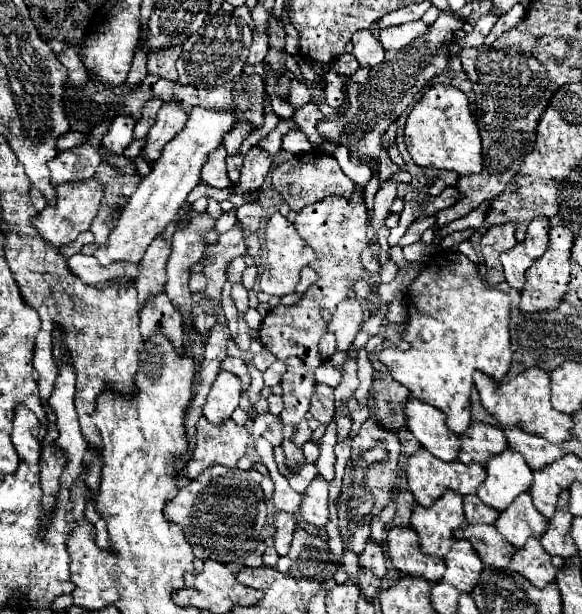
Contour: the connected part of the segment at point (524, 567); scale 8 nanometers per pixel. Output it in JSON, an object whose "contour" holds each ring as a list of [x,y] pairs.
{"contour":[[[528,538],[522,550],[516,550],[510,562],[510,570],[530,580],[536,588],[544,588],[546,584],[556,580],[558,570],[564,568],[564,558],[556,558],[546,554],[536,538]]]}

